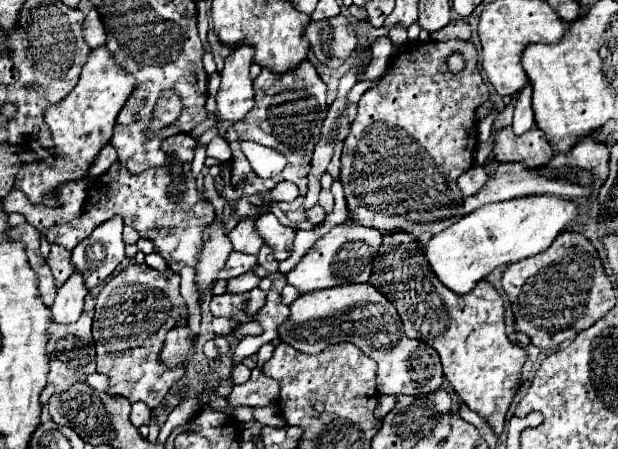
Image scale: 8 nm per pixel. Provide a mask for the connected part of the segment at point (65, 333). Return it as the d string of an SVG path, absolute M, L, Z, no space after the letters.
M83 311L77 323L73 325L55 325L51 323L49 327L49 359L51 359L51 369L47 381L55 385L55 393L65 391L73 383L85 381L87 375L95 373L95 343L91 337L91 323L93 323L93 311Z

